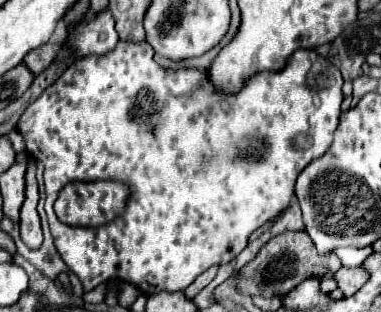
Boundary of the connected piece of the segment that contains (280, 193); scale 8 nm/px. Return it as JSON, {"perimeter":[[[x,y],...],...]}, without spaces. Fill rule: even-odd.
{"perimeter":[[[119,42],[115,46],[115,50],[103,54],[103,56],[89,56],[89,58],[83,58],[79,62],[73,62],[71,68],[67,68],[61,74],[61,78],[55,84],[51,84],[41,94],[41,98],[37,102],[33,102],[23,112],[23,116],[19,118],[19,124],[17,124],[17,130],[21,132],[25,146],[27,146],[27,154],[45,166],[45,174],[43,174],[45,192],[47,192],[45,212],[47,212],[51,234],[55,238],[55,246],[57,246],[61,258],[77,274],[77,278],[83,282],[85,292],[103,284],[109,278],[119,278],[123,282],[135,284],[137,288],[141,288],[139,292],[147,294],[147,296],[163,292],[163,290],[167,290],[167,292],[185,290],[207,268],[233,260],[247,246],[247,238],[253,230],[257,230],[267,220],[275,218],[283,208],[287,208],[287,204],[295,196],[295,180],[297,180],[299,172],[307,164],[311,164],[315,158],[323,156],[333,142],[333,134],[335,134],[339,118],[341,118],[341,104],[343,104],[341,86],[343,86],[343,76],[341,76],[339,68],[313,50],[293,52],[289,56],[285,68],[279,72],[255,74],[245,84],[245,88],[235,96],[217,94],[213,90],[213,86],[207,82],[205,70],[165,70],[165,68],[161,68],[153,60],[153,50],[147,42],[141,42],[141,44]],[[101,178],[123,180],[131,186],[133,196],[131,196],[131,202],[129,202],[125,214],[121,218],[117,218],[115,222],[109,222],[109,224],[99,226],[99,228],[73,228],[73,226],[59,222],[59,218],[55,216],[55,210],[53,210],[53,202],[55,202],[59,190],[67,182],[75,182],[75,180],[89,182],[89,180],[101,180]]]}

